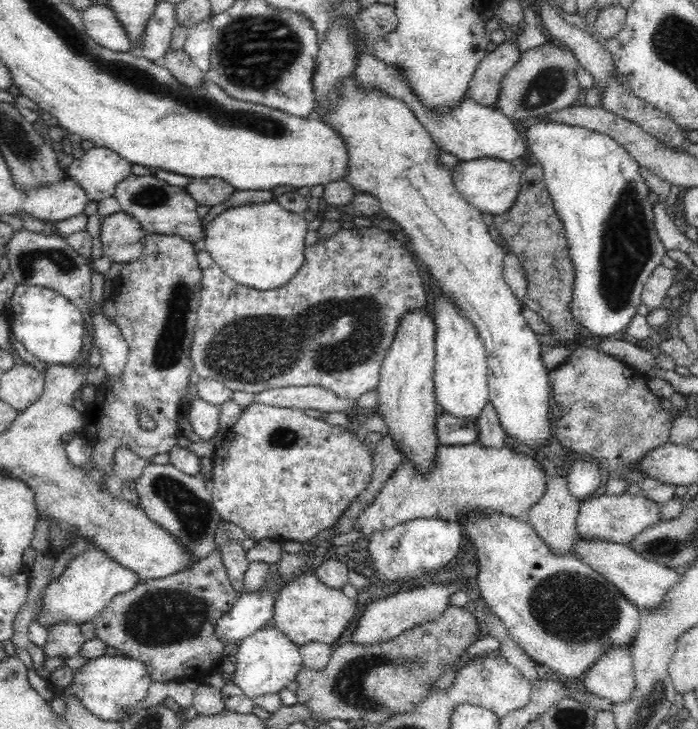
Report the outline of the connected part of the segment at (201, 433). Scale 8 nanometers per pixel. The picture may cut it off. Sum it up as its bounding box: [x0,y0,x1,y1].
[188,396,220,442]

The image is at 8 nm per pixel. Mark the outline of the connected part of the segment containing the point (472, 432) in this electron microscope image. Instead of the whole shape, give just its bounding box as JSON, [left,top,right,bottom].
[436,411,478,446]

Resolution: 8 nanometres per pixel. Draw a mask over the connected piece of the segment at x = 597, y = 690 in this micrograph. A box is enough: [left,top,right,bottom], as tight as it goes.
[583,645,635,705]

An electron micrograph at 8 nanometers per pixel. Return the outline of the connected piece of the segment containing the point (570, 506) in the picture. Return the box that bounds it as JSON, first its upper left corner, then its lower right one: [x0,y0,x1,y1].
[525,478,581,556]

